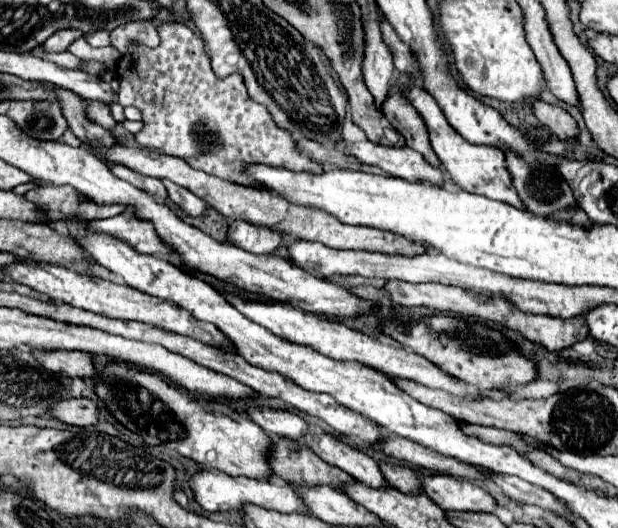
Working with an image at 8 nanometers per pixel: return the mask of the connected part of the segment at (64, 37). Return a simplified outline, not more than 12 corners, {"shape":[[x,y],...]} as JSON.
{"shape":[[76,29],[58,31],[46,39],[46,53],[68,51],[70,43],[82,37]]}

